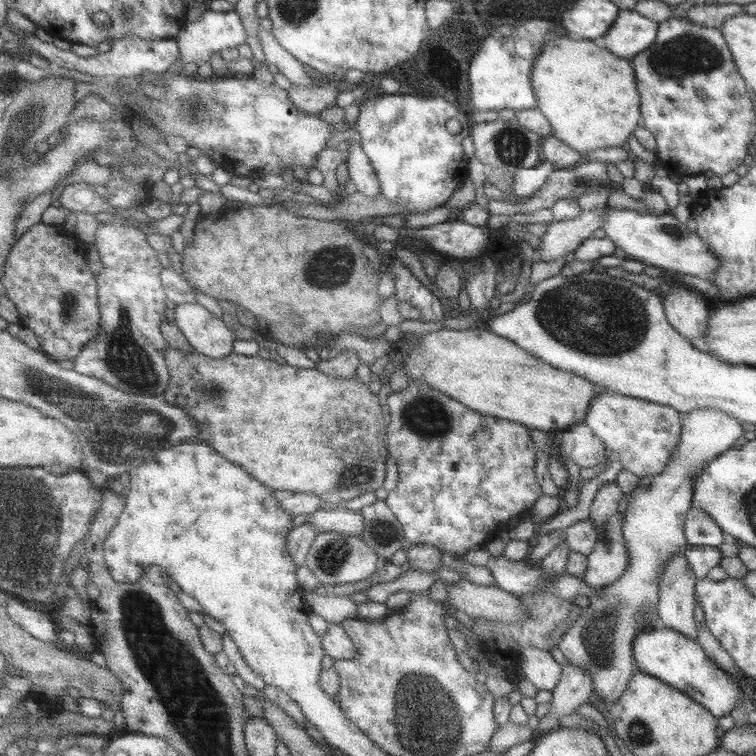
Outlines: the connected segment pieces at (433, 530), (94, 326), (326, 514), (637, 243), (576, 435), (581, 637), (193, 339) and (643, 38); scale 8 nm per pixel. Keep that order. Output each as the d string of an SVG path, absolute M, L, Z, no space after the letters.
M414 380L413 383L402 392L392 392L388 398L390 406L392 423L389 427L389 442L391 443L391 454L396 457L401 470L401 481L399 487L390 492L387 501L396 511L399 519L404 523L407 531L408 545L430 544L442 551L452 551L467 555L470 550L481 547L484 542L490 540L492 534L500 530L508 530L512 520L522 516L524 512L530 510L538 497L543 494L543 489L538 481L536 473L536 464L538 464L538 446L530 438L530 429L523 423L513 422L494 416L487 416L476 412L473 408L468 408L462 404L458 398L452 398L445 392L432 388L427 382Z
M44 222L33 226L15 243L14 252L7 264L2 283L7 288L7 296L19 307L23 326L32 329L40 339L41 348L52 359L74 362L87 350L88 344L100 335L103 322L103 308L100 307L100 283L88 260L88 244L78 236L65 232L59 225Z
M343 505L318 509L310 515L306 523L311 523L321 532L340 531L363 536L366 519L360 510L352 510Z
M608 209L601 222L601 228L604 230L605 236L625 252L627 258L642 261L644 264L659 266L662 270L672 272L672 274L682 272L698 278L711 279L715 270L719 267L719 258L708 248L708 245L701 240L697 233L689 231L686 223L678 221L673 215L666 213L655 215L652 212L638 212L627 209Z
M586 424L572 426L563 432L561 449L580 468L592 468L606 460L606 446Z
M714 408L691 410L682 424L678 447L667 467L660 475L639 477L639 485L628 495L628 504L623 513L623 537L630 555L628 570L609 585L599 587L597 593L589 596L590 606L581 608L578 619L567 629L557 647L570 664L587 672L592 679L593 689L590 702L601 712L610 708L624 694L634 672L632 666L632 643L636 635L648 626L643 608L655 609L659 601L660 577L668 561L688 547L685 537L685 518L692 508L693 482L707 462L732 448L732 444L744 436L742 423Z
M188 303L176 309L176 323L189 342L201 354L211 358L228 358L234 354L237 337L212 310L199 303Z
M621 10L601 44L620 58L632 59L655 41L659 23L632 10Z

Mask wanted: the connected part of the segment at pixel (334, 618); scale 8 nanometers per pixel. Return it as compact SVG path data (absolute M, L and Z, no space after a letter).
M304 590L304 593L311 611L323 616L330 624L343 624L346 619L359 617L359 604L350 597L332 592L322 596L314 590Z

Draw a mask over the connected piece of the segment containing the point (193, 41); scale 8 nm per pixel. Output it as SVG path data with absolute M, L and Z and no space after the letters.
M208 9L199 21L189 22L177 39L181 46L181 60L184 65L195 62L198 66L202 66L202 64L210 63L216 52L222 54L223 50L239 48L248 42L249 32L238 10L217 12Z

